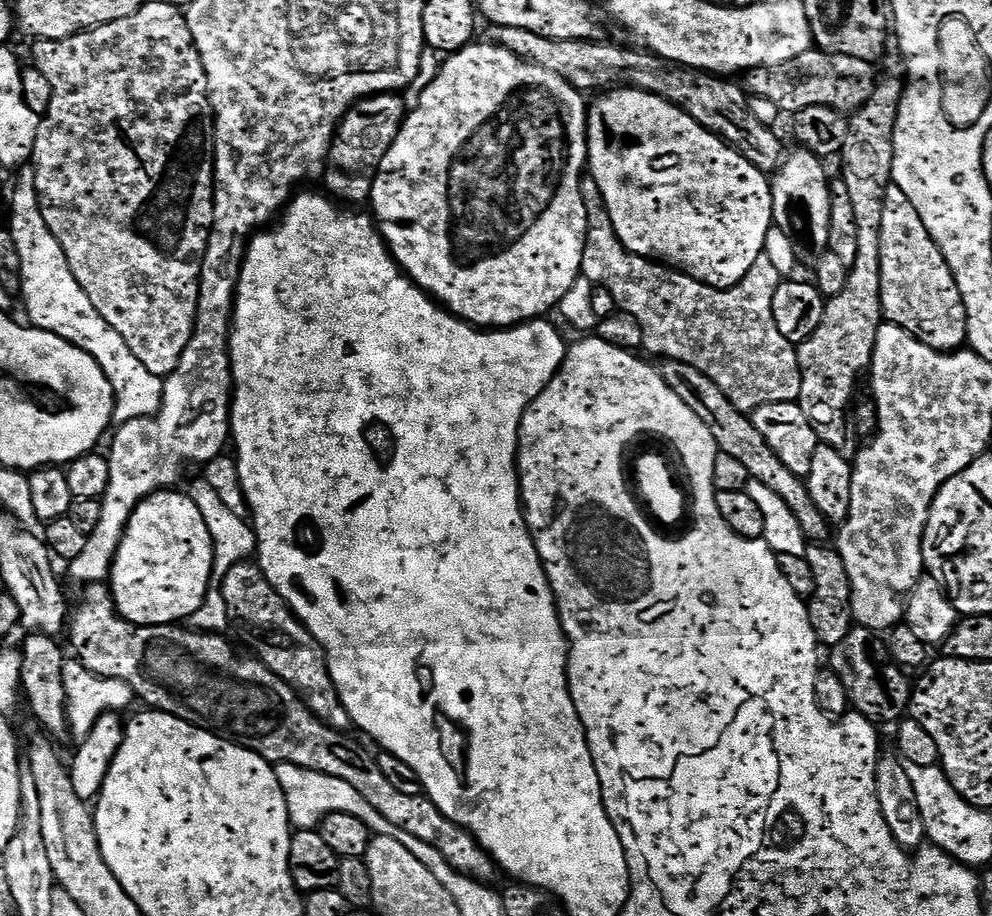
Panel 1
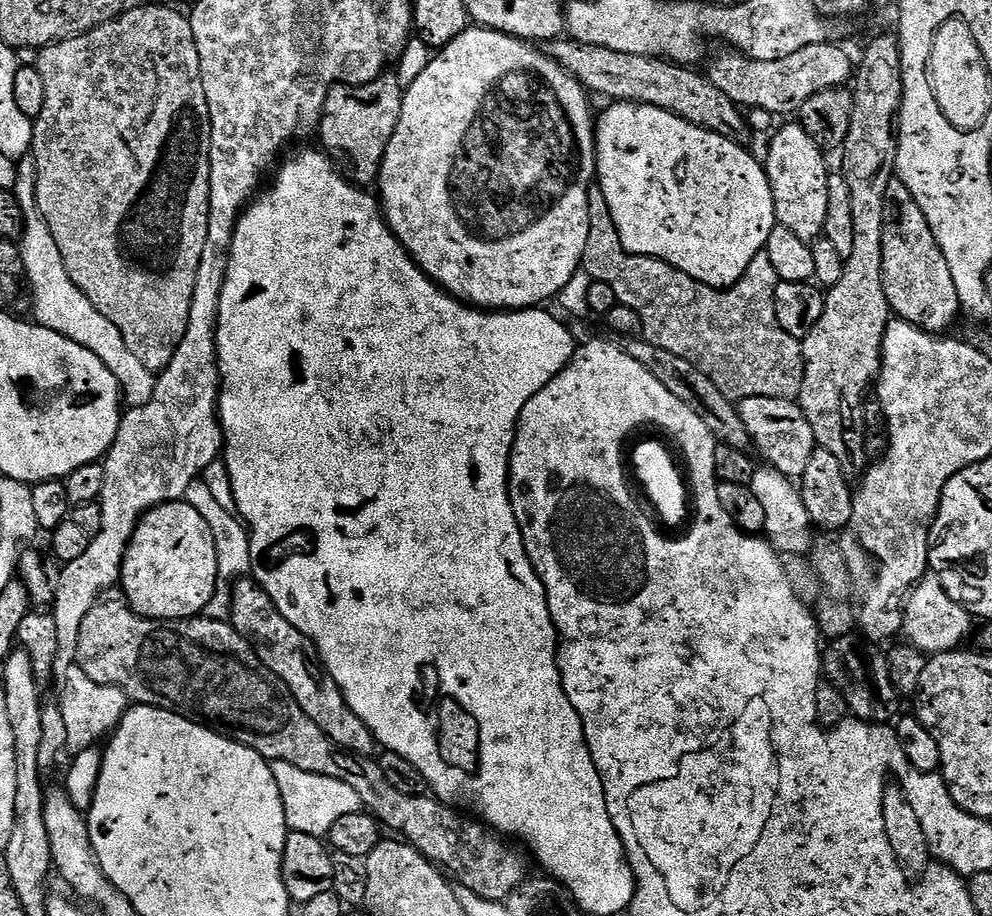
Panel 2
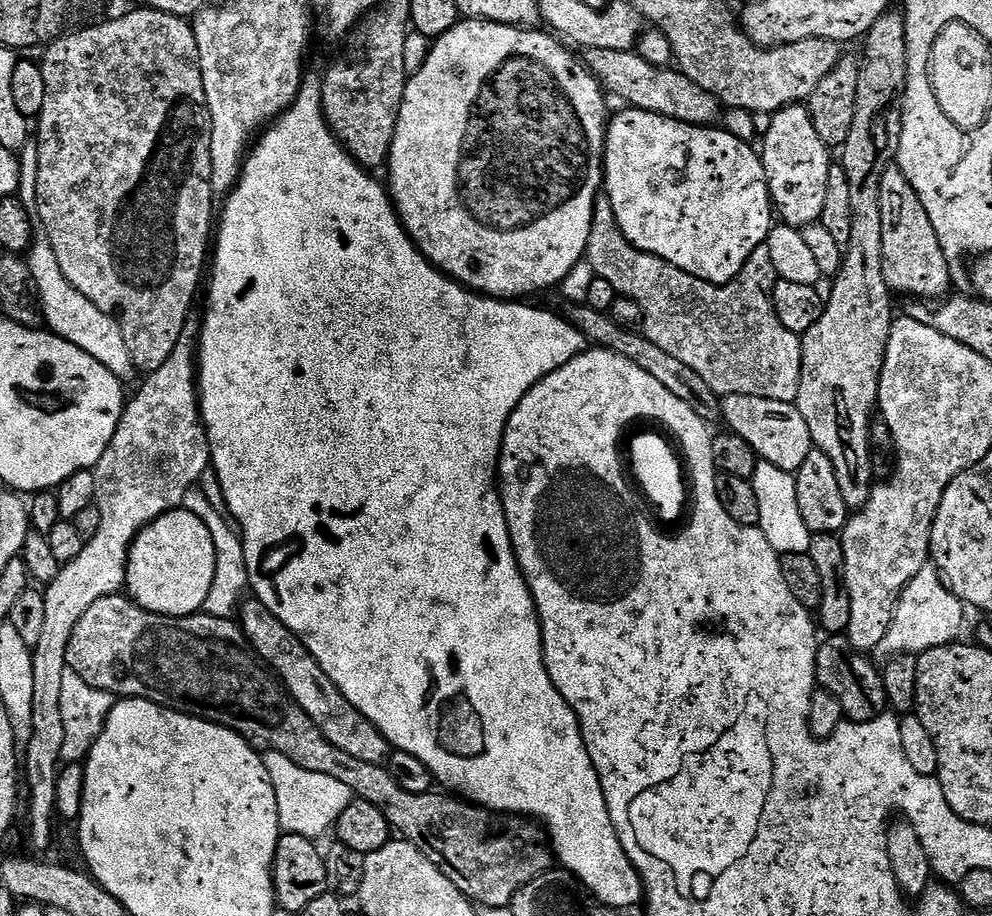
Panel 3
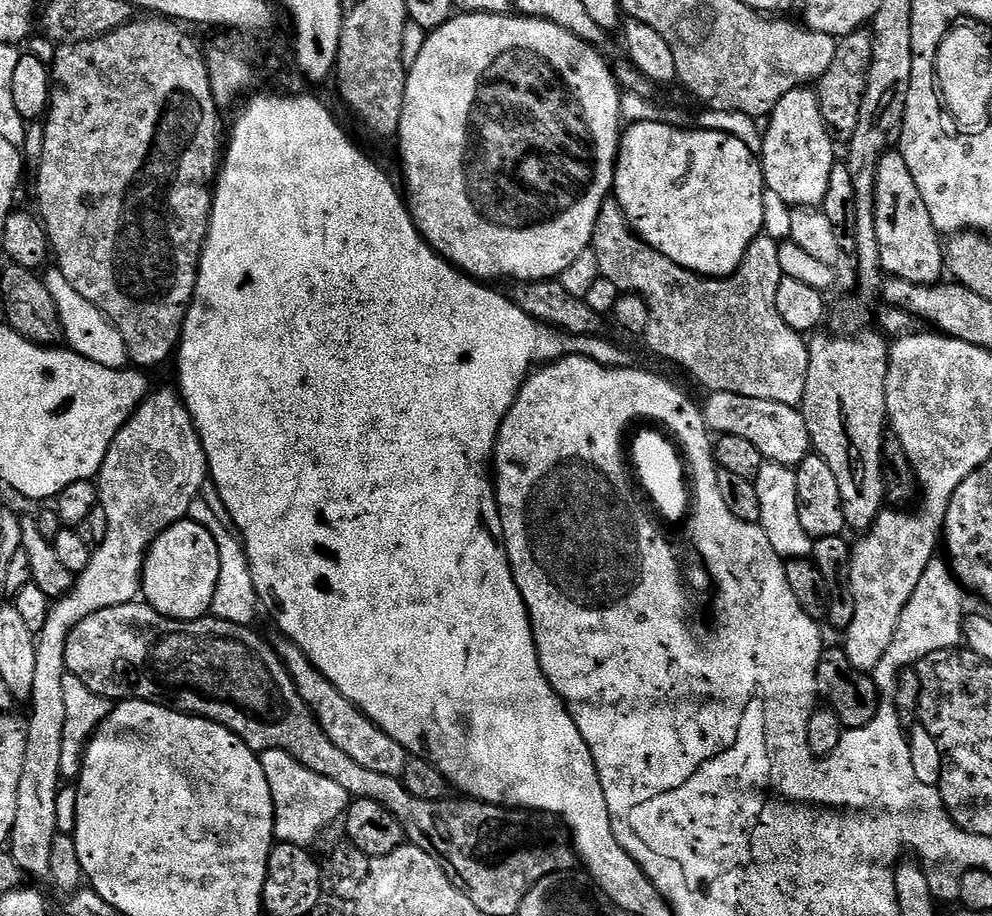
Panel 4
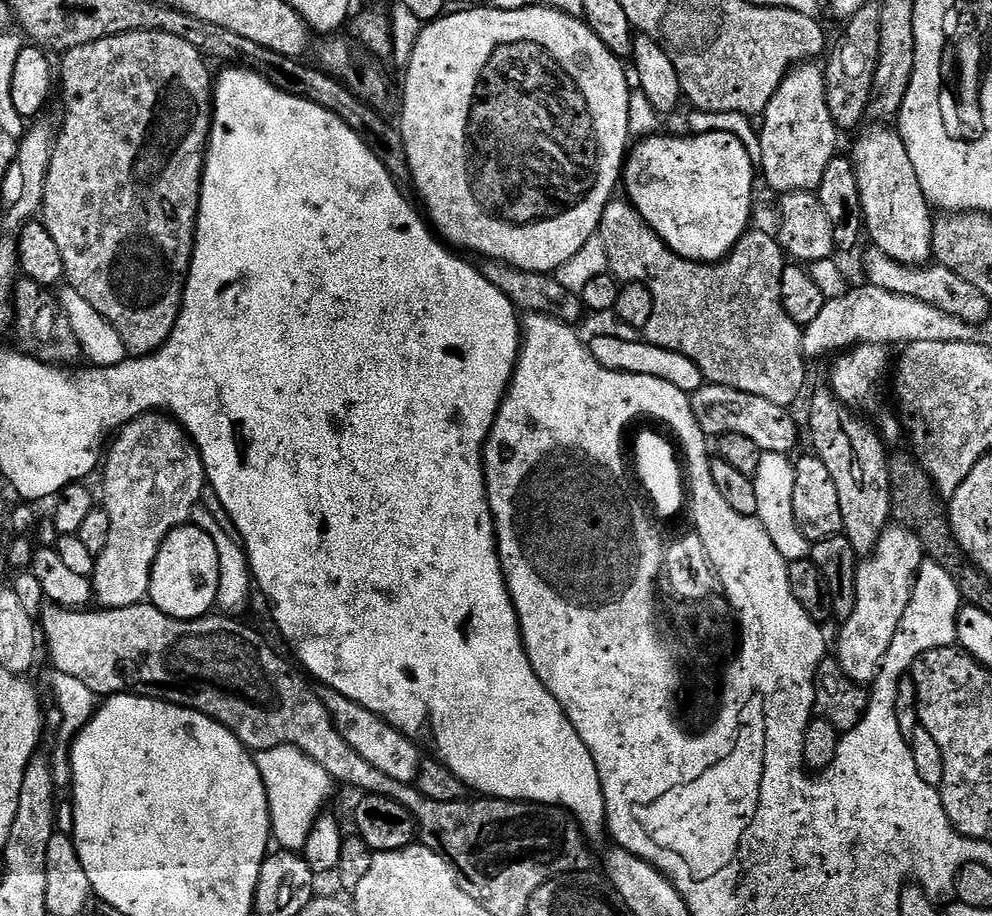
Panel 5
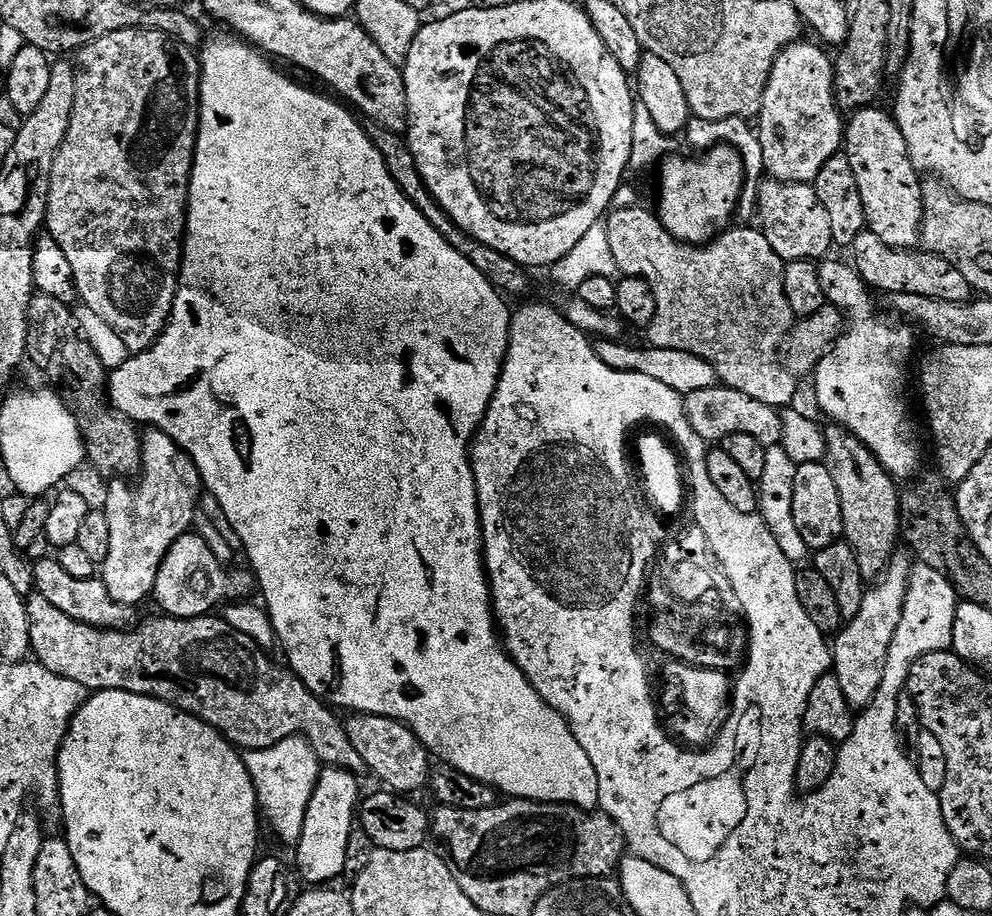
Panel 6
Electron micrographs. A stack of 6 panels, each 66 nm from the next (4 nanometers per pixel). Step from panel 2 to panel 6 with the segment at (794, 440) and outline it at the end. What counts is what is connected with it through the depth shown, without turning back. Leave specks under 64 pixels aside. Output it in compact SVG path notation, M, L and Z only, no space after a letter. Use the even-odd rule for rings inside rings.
M723 386L694 390L684 397L684 410L694 434L706 442L719 442L730 434L751 434L766 446L779 445L782 434L781 413L766 406L766 402L758 402L758 398L750 398L750 394Z

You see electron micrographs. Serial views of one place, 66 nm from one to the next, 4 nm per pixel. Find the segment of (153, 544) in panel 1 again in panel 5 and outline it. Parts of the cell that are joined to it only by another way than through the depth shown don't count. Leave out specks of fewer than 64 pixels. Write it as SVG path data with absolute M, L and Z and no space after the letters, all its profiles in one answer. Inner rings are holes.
M191 522L183 524L164 539L154 558L147 599L162 610L162 614L175 620L196 620L199 616L207 616L217 607L219 572L214 538Z

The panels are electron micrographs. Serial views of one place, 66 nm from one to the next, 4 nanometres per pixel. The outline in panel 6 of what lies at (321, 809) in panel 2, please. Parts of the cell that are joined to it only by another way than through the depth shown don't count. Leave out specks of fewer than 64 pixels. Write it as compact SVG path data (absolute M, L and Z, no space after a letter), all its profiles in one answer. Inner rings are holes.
M291 736L269 748L258 748L244 756L250 778L254 782L256 799L263 819L272 832L288 846L295 846L302 838L302 826L306 822L306 810L310 798L318 787L316 768L318 761L314 750L301 736Z

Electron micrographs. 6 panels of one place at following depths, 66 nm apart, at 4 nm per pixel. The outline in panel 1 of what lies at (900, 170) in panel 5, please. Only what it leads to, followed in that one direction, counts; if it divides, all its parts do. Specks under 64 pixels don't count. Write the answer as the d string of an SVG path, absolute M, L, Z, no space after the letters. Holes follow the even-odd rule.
M894 183L886 190L886 202L882 202L882 234L880 235L882 250L882 310L884 320L889 324L906 330L918 342L930 346L939 352L959 352L968 342L968 323L966 322L966 306L962 302L962 294L958 294L958 282L954 282L954 274L950 266L946 266L946 258L942 258L942 250L930 238L930 230L922 223L918 210L914 210L910 198L898 190Z

